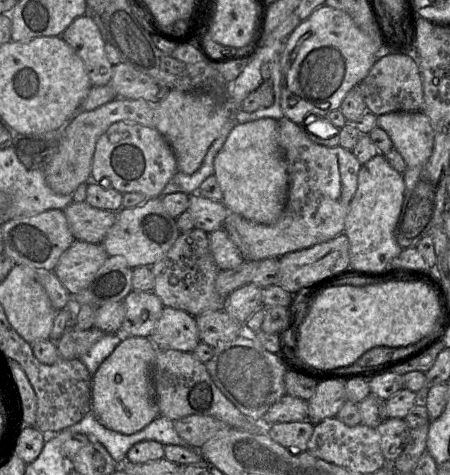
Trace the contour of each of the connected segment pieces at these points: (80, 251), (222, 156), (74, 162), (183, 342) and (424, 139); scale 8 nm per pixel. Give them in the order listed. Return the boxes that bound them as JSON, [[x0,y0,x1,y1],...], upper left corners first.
[[54,240,109,295],[214,118,289,224],[44,97,156,194],[150,307,201,353],[377,111,434,167]]

